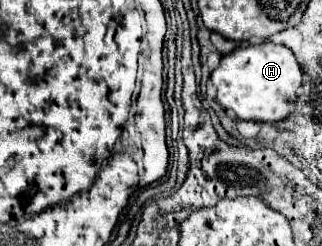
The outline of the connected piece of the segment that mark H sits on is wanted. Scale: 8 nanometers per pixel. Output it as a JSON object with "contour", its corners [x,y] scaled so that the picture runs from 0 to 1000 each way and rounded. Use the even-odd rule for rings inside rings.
{"contour":[[[817,171],[742,187],[717,220],[686,236],[686,260],[655,301],[655,333],[674,358],[674,415],[742,488],[866,496],[916,447],[916,366],[935,350],[935,268],[916,220],[873,179]],[[761,366],[780,366],[780,398]]]}

